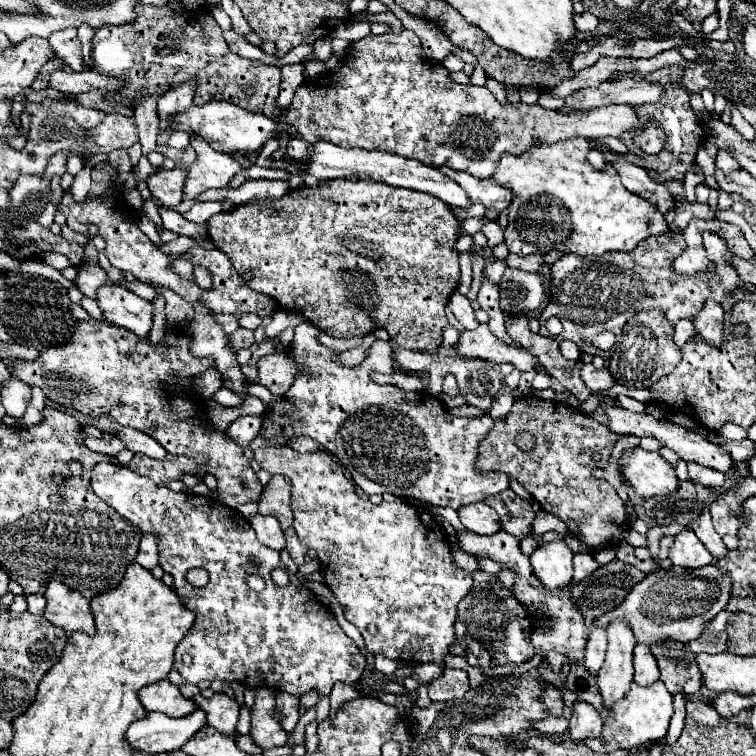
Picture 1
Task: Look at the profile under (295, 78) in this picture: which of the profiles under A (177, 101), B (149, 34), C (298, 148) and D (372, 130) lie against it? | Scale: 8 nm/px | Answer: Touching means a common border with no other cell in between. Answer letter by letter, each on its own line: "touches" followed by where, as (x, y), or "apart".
A: apart
B: touches (279, 91)
C: apart
D: touches (293, 93)

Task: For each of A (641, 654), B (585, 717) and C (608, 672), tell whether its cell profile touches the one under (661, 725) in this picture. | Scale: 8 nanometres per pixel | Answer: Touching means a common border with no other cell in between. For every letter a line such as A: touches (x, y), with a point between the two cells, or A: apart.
A: touches (645, 685)
B: touches (598, 734)
C: touches (618, 700)

